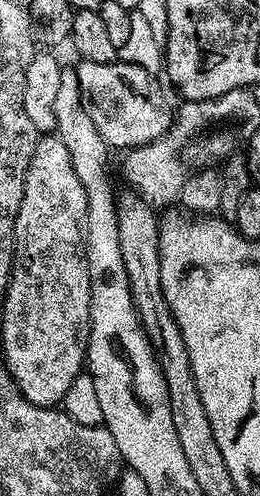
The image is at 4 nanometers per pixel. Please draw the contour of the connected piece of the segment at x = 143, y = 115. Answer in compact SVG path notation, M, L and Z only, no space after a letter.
M78 61L75 69L79 80L79 96L87 116L91 116L99 136L110 148L128 151L163 136L173 123L174 107L157 78L137 62L86 62Z

